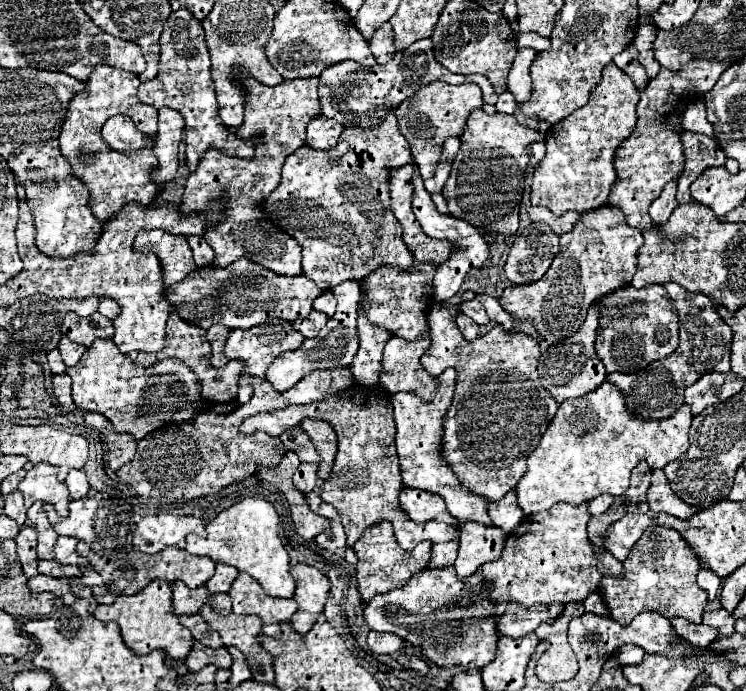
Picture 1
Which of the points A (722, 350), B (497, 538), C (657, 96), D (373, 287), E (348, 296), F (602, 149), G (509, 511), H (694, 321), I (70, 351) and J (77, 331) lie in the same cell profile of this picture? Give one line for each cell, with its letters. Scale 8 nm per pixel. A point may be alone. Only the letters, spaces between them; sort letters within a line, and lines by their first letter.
A H
B
C
D
E
F
G
I
J

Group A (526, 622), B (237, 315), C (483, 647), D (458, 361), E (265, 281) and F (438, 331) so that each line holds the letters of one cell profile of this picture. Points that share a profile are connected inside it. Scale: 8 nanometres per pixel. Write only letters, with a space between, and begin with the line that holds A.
A
B E
C
D F

